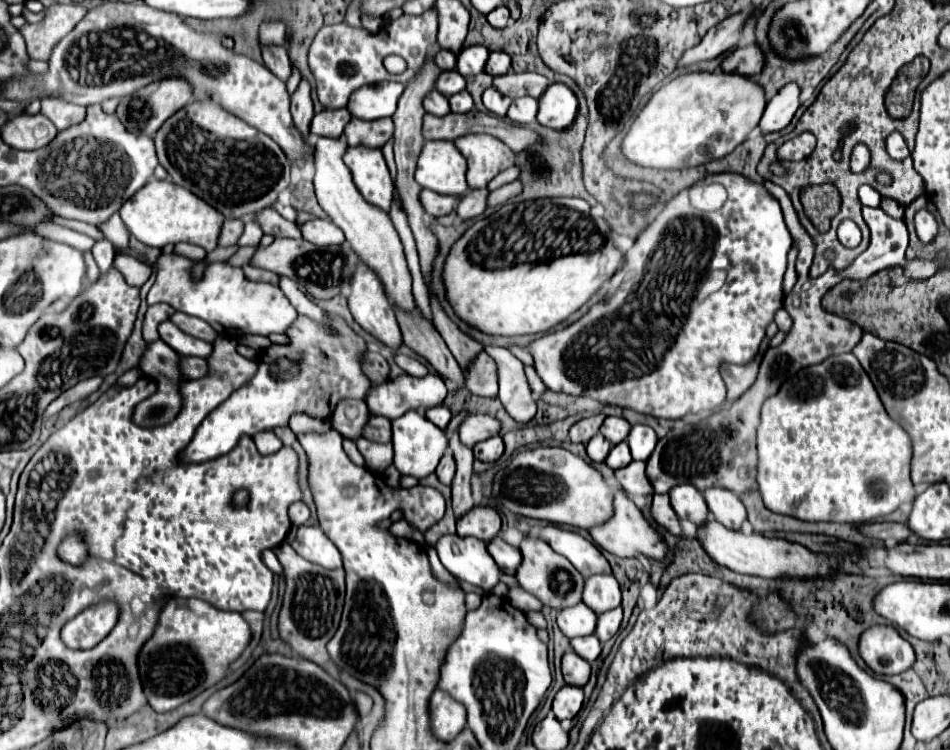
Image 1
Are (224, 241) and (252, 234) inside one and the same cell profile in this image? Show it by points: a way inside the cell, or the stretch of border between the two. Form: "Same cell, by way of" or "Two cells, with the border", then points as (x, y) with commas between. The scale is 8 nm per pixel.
Two cells, with the border (237, 244), (239, 237), (243, 234), (243, 219)

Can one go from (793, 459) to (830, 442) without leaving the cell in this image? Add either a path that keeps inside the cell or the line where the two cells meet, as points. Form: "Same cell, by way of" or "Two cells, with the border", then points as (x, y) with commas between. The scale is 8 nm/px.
Same cell, by way of (796, 456), (811, 450)

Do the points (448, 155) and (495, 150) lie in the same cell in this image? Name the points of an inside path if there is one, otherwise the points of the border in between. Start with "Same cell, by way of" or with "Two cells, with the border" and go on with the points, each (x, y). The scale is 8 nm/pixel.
Two cells, with the border (453, 141), (455, 147), (465, 156), (468, 165), (466, 172), (466, 182), (469, 190)

